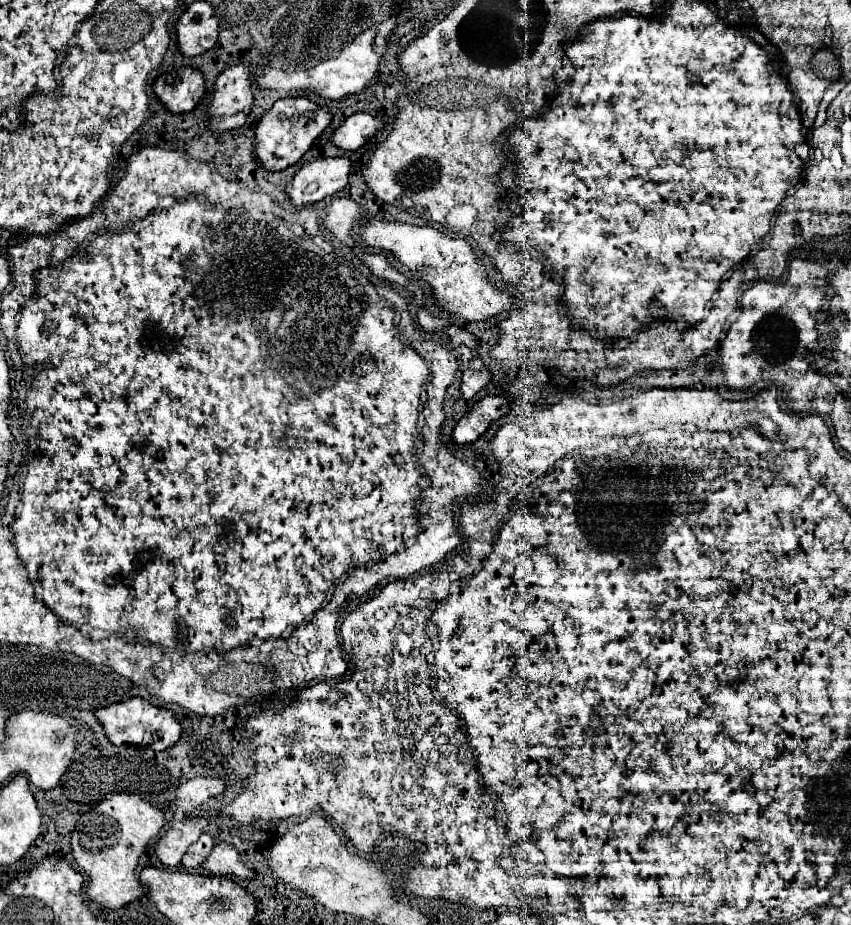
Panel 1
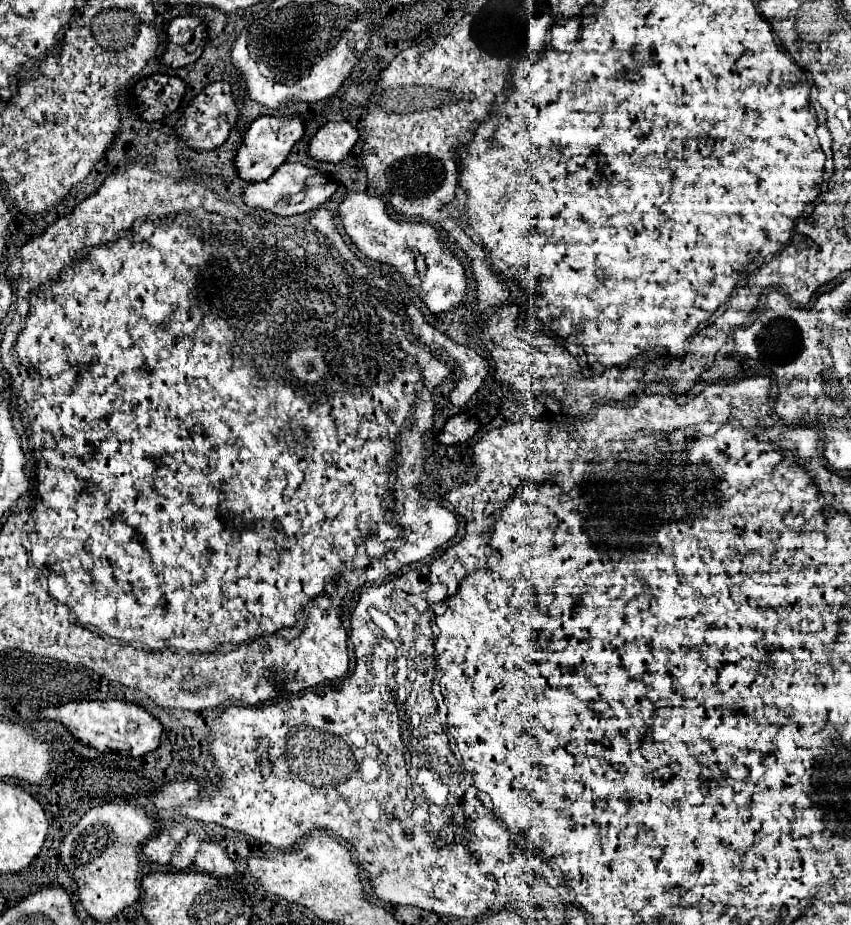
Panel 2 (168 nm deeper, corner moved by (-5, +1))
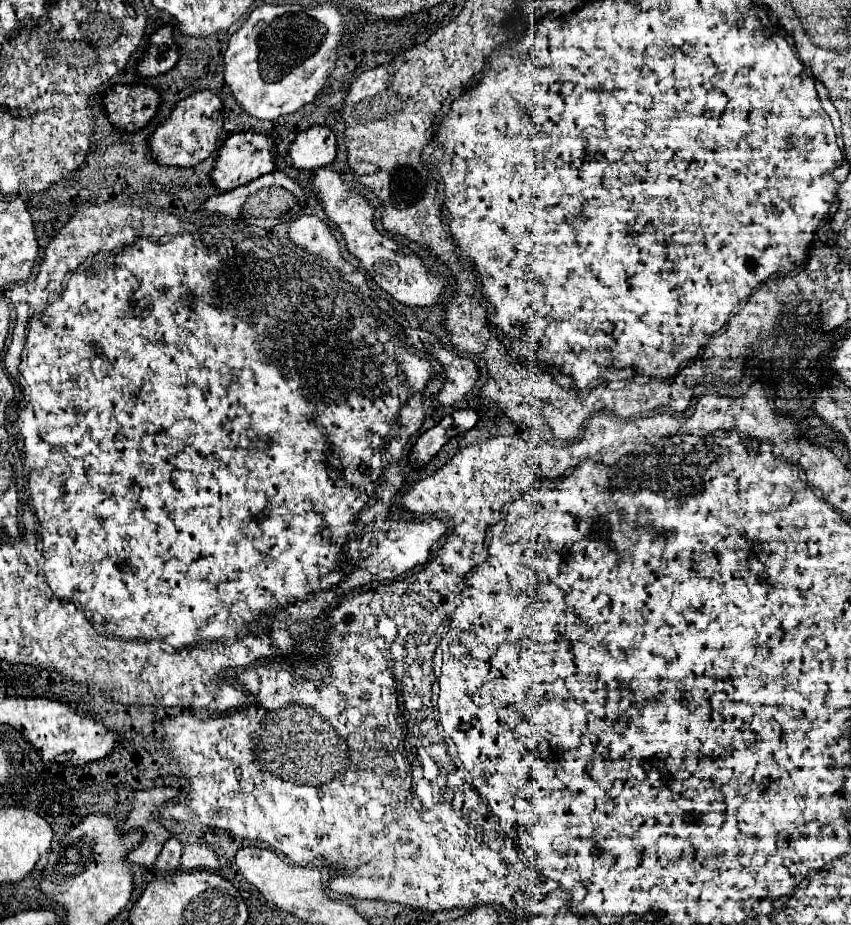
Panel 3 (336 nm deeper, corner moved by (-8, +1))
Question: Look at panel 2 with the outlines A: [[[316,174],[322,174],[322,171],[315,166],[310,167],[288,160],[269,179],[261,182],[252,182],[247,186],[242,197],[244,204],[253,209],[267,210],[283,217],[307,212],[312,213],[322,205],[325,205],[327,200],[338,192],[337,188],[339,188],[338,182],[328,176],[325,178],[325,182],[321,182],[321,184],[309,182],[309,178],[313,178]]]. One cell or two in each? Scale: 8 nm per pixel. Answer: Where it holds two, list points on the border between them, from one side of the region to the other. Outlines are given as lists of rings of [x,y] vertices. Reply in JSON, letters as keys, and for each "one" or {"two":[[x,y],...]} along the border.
{"A":"one"}

